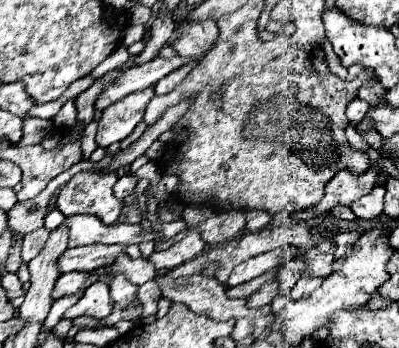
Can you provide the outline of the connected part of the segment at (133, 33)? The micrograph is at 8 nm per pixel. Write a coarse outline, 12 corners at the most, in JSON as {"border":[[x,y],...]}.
{"border":[[127,25],[122,37],[126,47],[141,41],[143,25]]}

